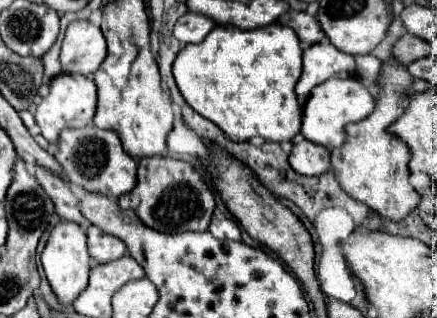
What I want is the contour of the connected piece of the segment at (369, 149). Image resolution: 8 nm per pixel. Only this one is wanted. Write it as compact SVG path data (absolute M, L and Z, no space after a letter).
M386 61L378 77L382 95L376 99L376 109L366 119L346 125L344 129L346 141L340 149L338 147L332 149L332 159L330 159L334 177L340 183L340 187L356 201L368 205L372 213L376 213L382 221L394 221L394 223L410 215L410 211L420 203L420 195L408 183L410 149L406 149L406 143L398 141L394 135L386 131L388 125L404 111L410 83L412 83L410 73Z

